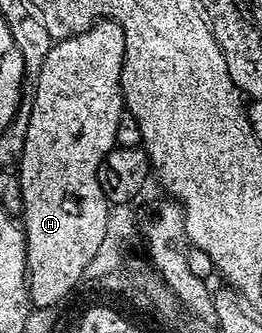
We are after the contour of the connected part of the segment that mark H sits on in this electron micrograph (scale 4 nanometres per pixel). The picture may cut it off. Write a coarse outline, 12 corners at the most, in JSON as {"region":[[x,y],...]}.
{"region":[[124,30],[53,41],[18,163],[33,307],[108,237]]}

